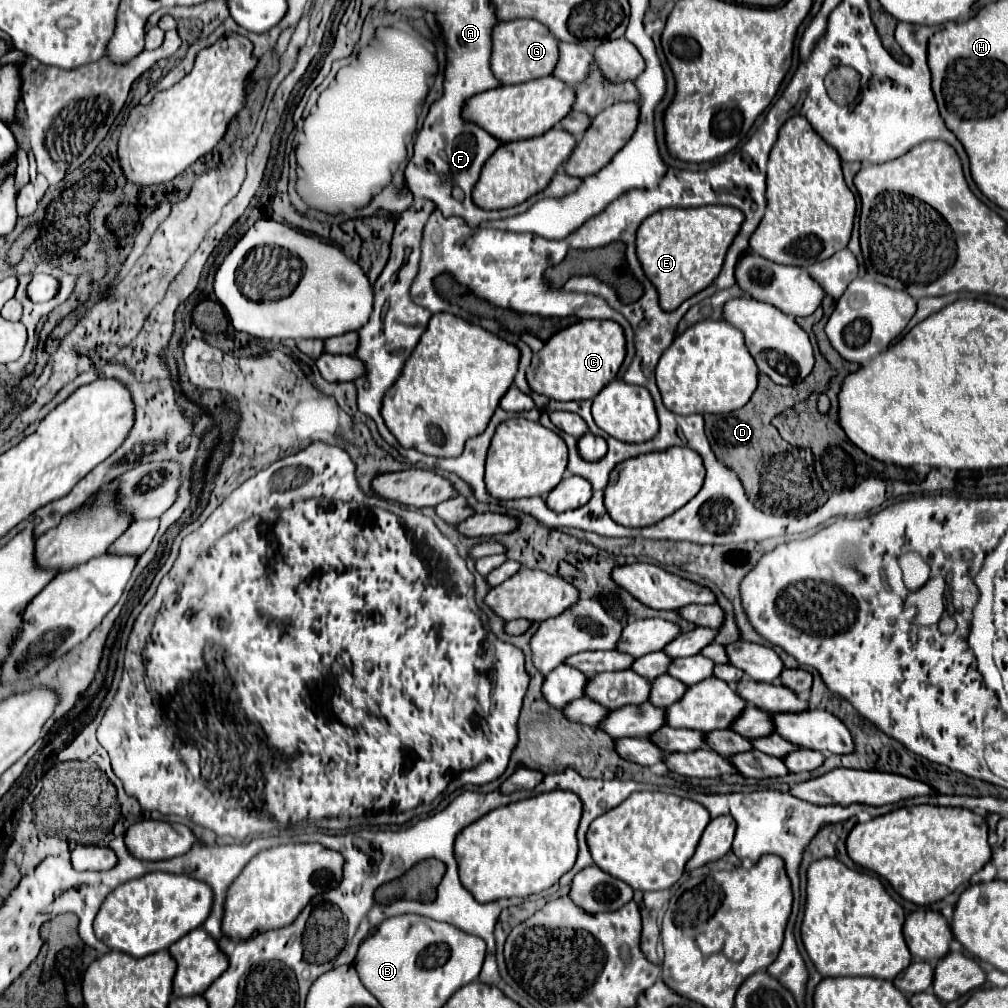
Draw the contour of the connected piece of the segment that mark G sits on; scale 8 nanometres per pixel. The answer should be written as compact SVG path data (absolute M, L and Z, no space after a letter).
M515 19L501 21L493 31L493 55L491 69L501 83L527 83L533 79L541 79L553 73L555 63L559 59L559 41L543 23L535 19Z

